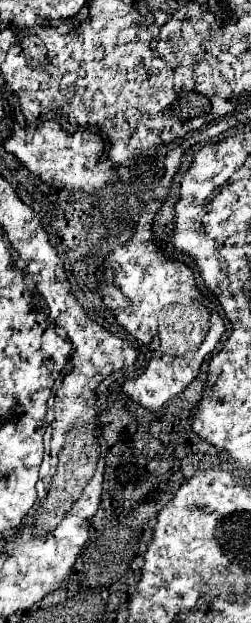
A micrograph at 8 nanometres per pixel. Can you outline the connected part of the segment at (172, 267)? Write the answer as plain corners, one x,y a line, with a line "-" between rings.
154,217
136,219
134,235
126,241
126,245
116,247
112,251
112,261
118,263
118,269
112,275
112,283
130,301
130,309
128,311
122,311
118,305
110,305
110,307
116,309
114,313
116,313
118,323
122,327
132,327
134,329
134,337
142,337
144,343
158,343
160,345
158,351
152,353
146,369
138,377
124,381
120,385
120,389
118,389
126,397
130,397
134,403
140,403
144,409
160,409
164,405
164,399
176,397
198,375
204,357
216,347
216,343
220,341
220,337
224,333
222,319
220,317
210,317
210,311
198,301
204,295
200,295
200,291
196,289
196,281
194,281
192,269
186,267
184,263
170,261
162,253
158,253
158,247
156,247
154,237
152,237
152,219

